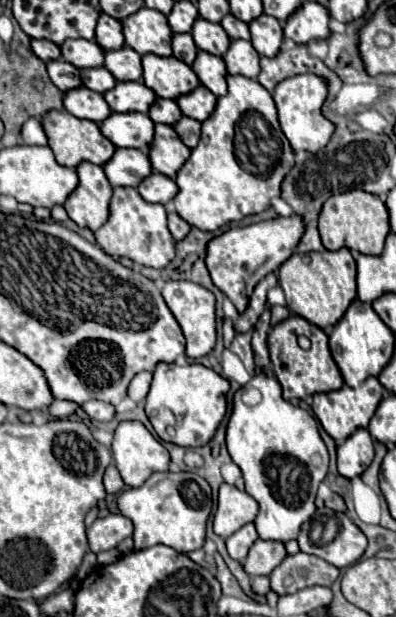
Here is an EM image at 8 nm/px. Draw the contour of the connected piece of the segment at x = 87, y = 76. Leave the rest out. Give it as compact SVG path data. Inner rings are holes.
M103 66L81 70L81 82L83 82L83 86L87 86L89 90L95 90L99 94L105 94L107 90L111 90L117 84L113 74Z

